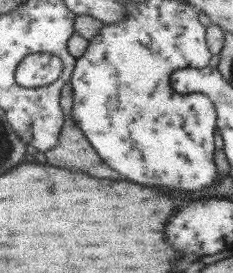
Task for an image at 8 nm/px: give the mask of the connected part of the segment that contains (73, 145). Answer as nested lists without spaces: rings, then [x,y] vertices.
[[[69,83],[61,89],[60,106],[64,111],[64,122],[57,145],[45,152],[47,164],[79,169],[99,179],[121,179],[117,171],[113,171],[99,159],[99,154],[89,145],[89,140],[81,128],[72,120],[70,111],[73,107],[73,91]]]

